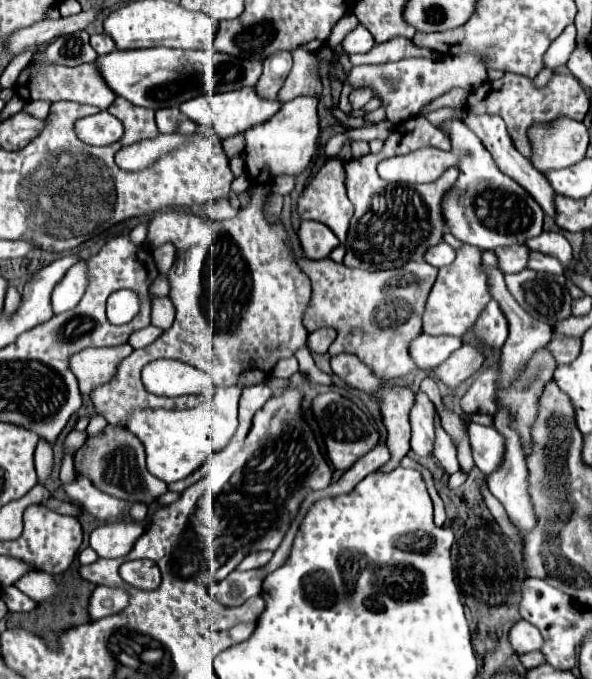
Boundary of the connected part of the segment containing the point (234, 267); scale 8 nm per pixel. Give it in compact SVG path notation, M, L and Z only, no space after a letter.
M256 186L250 204L242 208L234 220L212 222L206 216L176 210L154 214L148 224L148 236L144 244L150 250L162 246L164 242L170 242L178 248L178 260L166 274L170 282L168 296L176 308L176 320L172 328L166 330L150 346L134 350L128 358L124 358L118 366L116 378L92 392L94 408L108 420L108 424L124 426L134 408L192 408L200 402L196 396L168 398L150 394L140 380L140 372L152 360L180 360L210 374L216 386L248 388L254 384L262 384L280 358L290 358L296 350L306 346L308 332L302 324L302 314L310 300L310 280L292 260L288 234L282 224L270 224L264 216L264 194L268 190L270 186Z

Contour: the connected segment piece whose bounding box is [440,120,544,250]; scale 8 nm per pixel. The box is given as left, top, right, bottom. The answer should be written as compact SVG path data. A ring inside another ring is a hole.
M446 120L440 130L452 140L454 160L460 166L460 176L442 200L442 216L446 216L448 230L462 242L480 250L494 250L498 246L524 244L542 232L544 212L538 202L512 178L502 174L484 144L466 128L462 120Z

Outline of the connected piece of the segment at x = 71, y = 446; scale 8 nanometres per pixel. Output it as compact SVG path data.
M73 430L71 433L66 437L64 442L64 448L66 451L77 451L86 441L87 433L86 431L77 431Z

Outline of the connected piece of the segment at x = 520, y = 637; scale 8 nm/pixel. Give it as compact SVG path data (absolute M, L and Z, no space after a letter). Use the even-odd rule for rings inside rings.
M518 620L508 630L508 640L510 640L514 652L518 652L518 654L540 650L540 646L542 646L542 636L540 636L538 628L530 626L526 620Z

